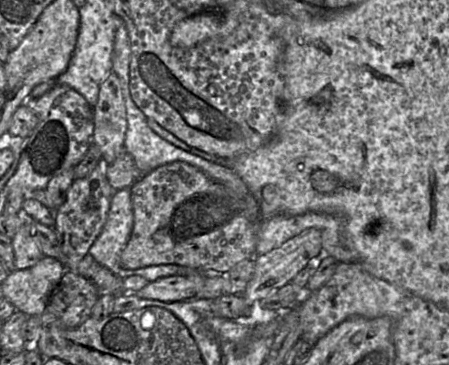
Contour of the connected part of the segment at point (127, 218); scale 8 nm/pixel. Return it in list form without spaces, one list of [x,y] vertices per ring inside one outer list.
[[[130,188],[114,191],[106,222],[88,254],[121,279],[137,275],[121,266],[121,253],[134,223]]]

